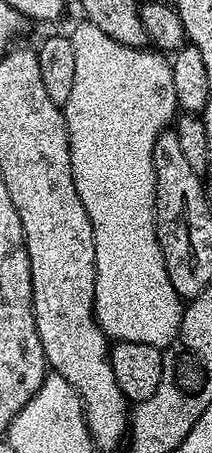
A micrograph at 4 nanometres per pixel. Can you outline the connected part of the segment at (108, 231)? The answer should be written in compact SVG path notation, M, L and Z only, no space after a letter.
M84 25L81 31L71 32L70 38L74 47L74 83L69 101L62 110L68 122L74 185L78 189L78 197L82 197L82 205L86 205L86 217L90 217L90 225L94 229L96 322L109 340L161 349L171 347L180 334L186 303L174 285L170 285L162 249L158 245L152 154L154 141L173 122L178 111L172 64L167 54L155 49L122 45L114 41L114 37L106 37L106 33L88 25Z

